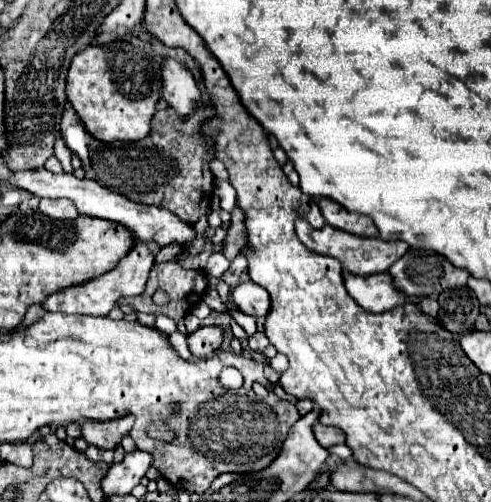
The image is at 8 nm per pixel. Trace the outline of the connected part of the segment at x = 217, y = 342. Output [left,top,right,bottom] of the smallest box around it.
[187,327,221,357]

